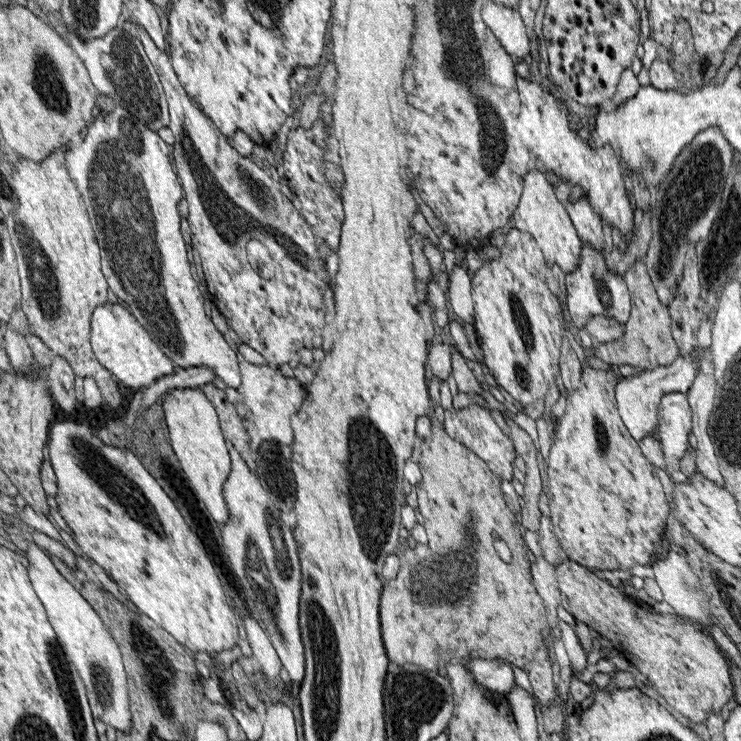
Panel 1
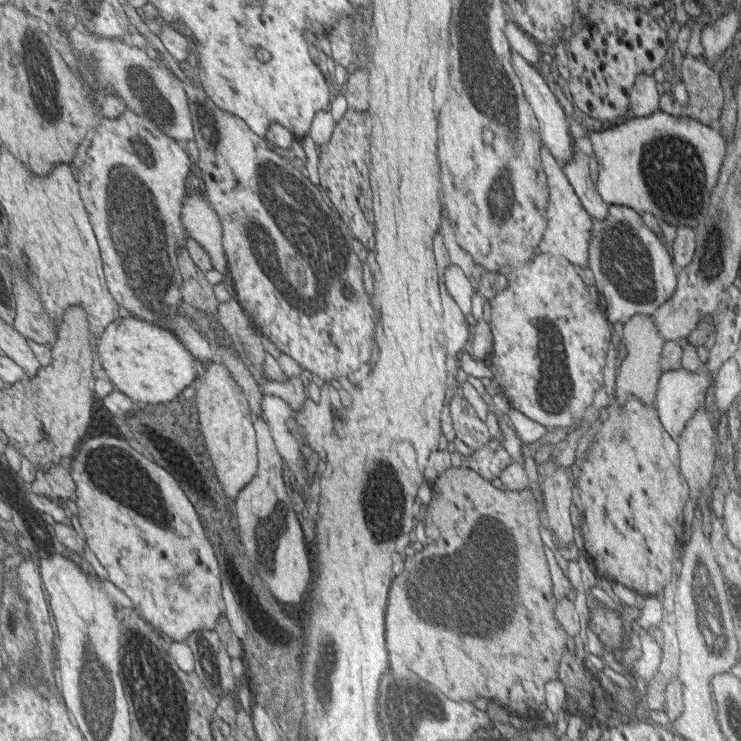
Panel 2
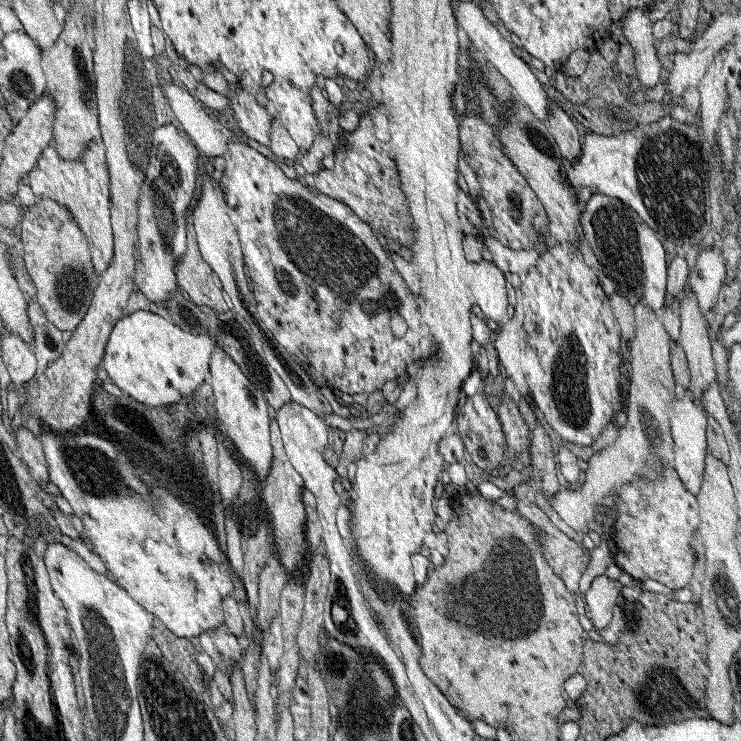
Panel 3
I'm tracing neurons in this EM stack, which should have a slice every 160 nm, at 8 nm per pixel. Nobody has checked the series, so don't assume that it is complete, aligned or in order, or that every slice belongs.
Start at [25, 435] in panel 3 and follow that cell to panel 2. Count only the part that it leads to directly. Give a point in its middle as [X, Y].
[59, 482]

